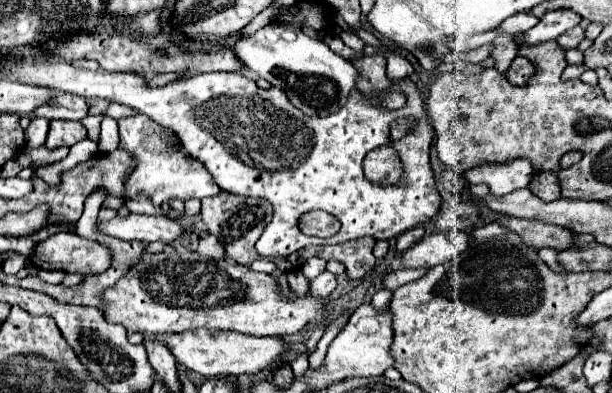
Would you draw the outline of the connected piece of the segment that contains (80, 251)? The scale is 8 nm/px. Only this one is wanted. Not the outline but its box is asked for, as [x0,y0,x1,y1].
[28,232,110,274]

